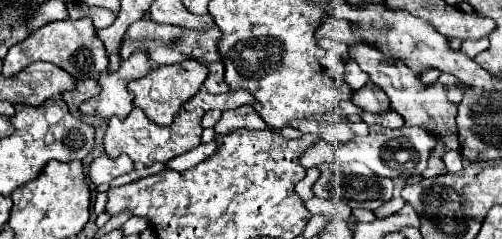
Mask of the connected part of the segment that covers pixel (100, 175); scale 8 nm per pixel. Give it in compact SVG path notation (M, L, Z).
M107 154L95 158L89 166L89 178L95 186L111 182L113 178L127 174L133 170L133 162L129 156L119 156L115 160L111 160Z

